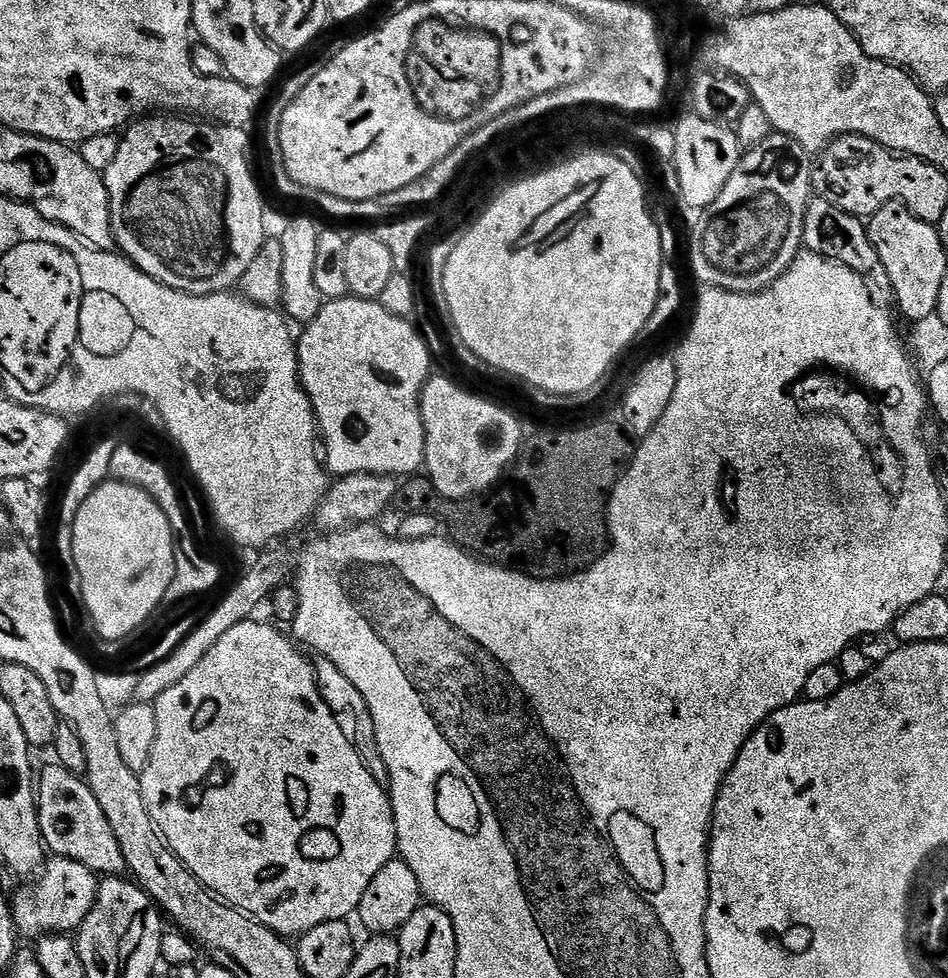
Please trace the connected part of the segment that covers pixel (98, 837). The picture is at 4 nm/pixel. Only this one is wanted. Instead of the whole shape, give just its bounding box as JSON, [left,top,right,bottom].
[36,762,128,877]

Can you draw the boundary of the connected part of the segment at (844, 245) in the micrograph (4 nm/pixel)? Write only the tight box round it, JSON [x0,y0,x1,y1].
[804,196,892,297]

